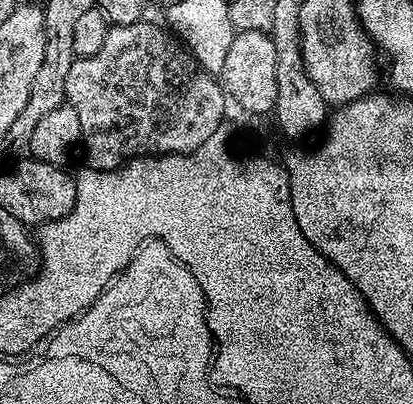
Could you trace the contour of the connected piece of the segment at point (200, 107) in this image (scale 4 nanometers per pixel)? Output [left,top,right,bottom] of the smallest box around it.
[27,19,226,169]

